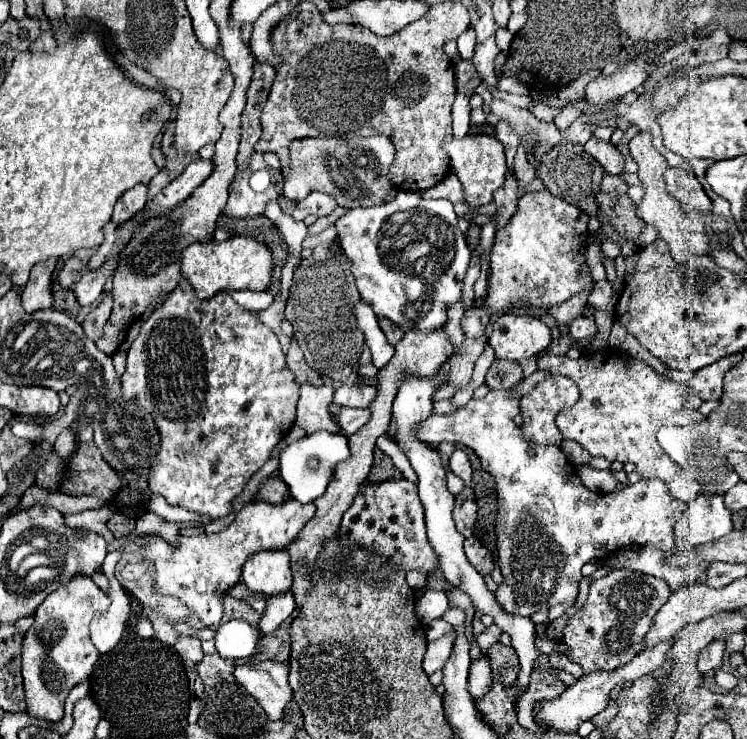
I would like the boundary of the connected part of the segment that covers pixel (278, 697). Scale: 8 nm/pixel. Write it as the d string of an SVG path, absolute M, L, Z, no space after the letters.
M265 661L259 665L241 665L233 671L235 679L253 695L265 713L279 721L285 707L293 701L293 689L289 687L289 663Z

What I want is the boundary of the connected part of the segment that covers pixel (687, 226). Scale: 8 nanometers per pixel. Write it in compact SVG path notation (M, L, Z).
M637 133L631 141L629 141L629 149L631 149L631 157L633 161L639 165L639 179L641 179L641 187L645 191L641 205L637 207L637 217L643 219L645 223L651 223L657 227L659 237L669 245L669 251L673 255L673 259L677 263L687 263L687 259L691 259L691 255L699 255L699 253L709 253L709 235L707 229L711 227L713 231L723 235L723 243L731 241L731 233L727 233L727 223L723 221L723 217L715 215L715 213L691 213L687 215L681 205L665 191L665 183L663 183L663 173L667 169L667 161L657 153L657 149L651 145L651 135L649 133Z

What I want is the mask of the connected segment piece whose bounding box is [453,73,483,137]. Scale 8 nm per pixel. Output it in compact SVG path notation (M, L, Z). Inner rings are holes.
M475 73L475 77L467 81L465 89L457 93L457 99L453 103L453 137L465 137L465 133L469 131L469 113L471 113L469 97L473 95L479 83L483 83L483 77Z

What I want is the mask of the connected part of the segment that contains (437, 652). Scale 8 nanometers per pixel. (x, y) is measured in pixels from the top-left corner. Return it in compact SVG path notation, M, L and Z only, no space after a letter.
M453 629L447 635L443 635L441 639L427 643L427 653L423 657L423 671L427 675L431 675L433 671L437 671L437 669L441 669L445 665L445 661L451 657L455 639L457 639L457 631Z

